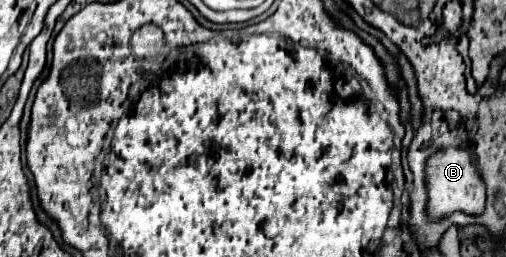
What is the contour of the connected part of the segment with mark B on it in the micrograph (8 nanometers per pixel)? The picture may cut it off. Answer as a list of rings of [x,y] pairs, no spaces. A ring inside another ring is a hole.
[[[460,146],[460,148],[442,148],[436,150],[430,158],[428,164],[424,166],[426,172],[426,186],[428,186],[428,218],[430,220],[442,220],[448,218],[454,212],[464,212],[470,216],[480,216],[484,214],[484,204],[486,204],[486,184],[478,172],[476,158],[470,158],[470,148]],[[454,194],[480,194],[480,196],[454,196]]]

